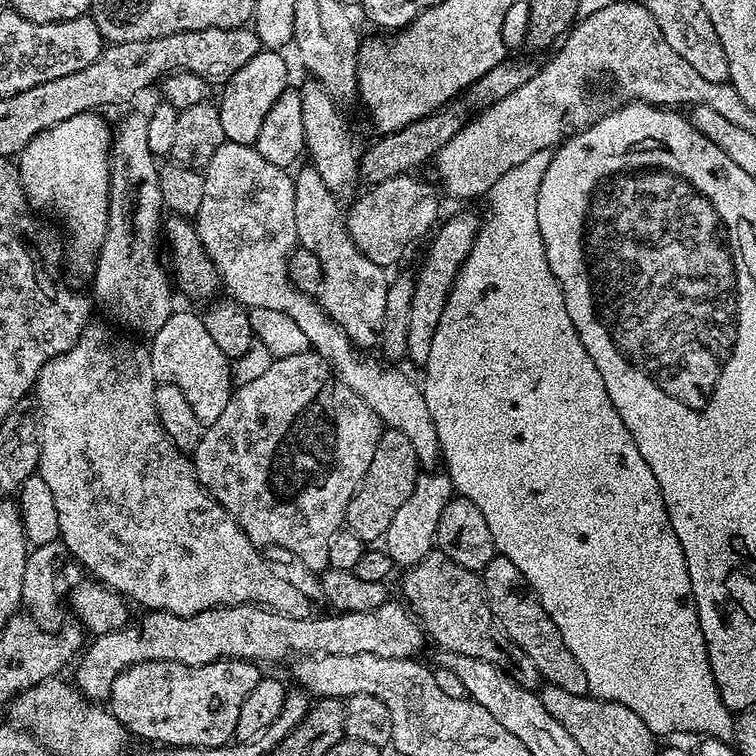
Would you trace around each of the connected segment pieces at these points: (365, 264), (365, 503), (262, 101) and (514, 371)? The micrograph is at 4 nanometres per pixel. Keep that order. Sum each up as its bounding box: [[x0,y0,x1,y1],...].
[[294,166,389,350],[347,428,421,542],[218,50,289,145],[422,149,734,741]]

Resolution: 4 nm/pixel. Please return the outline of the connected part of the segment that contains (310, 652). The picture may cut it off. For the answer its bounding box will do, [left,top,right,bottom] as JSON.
[74,602,426,702]

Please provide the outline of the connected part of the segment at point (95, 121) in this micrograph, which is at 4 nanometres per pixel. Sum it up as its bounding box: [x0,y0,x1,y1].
[18,110,114,269]

